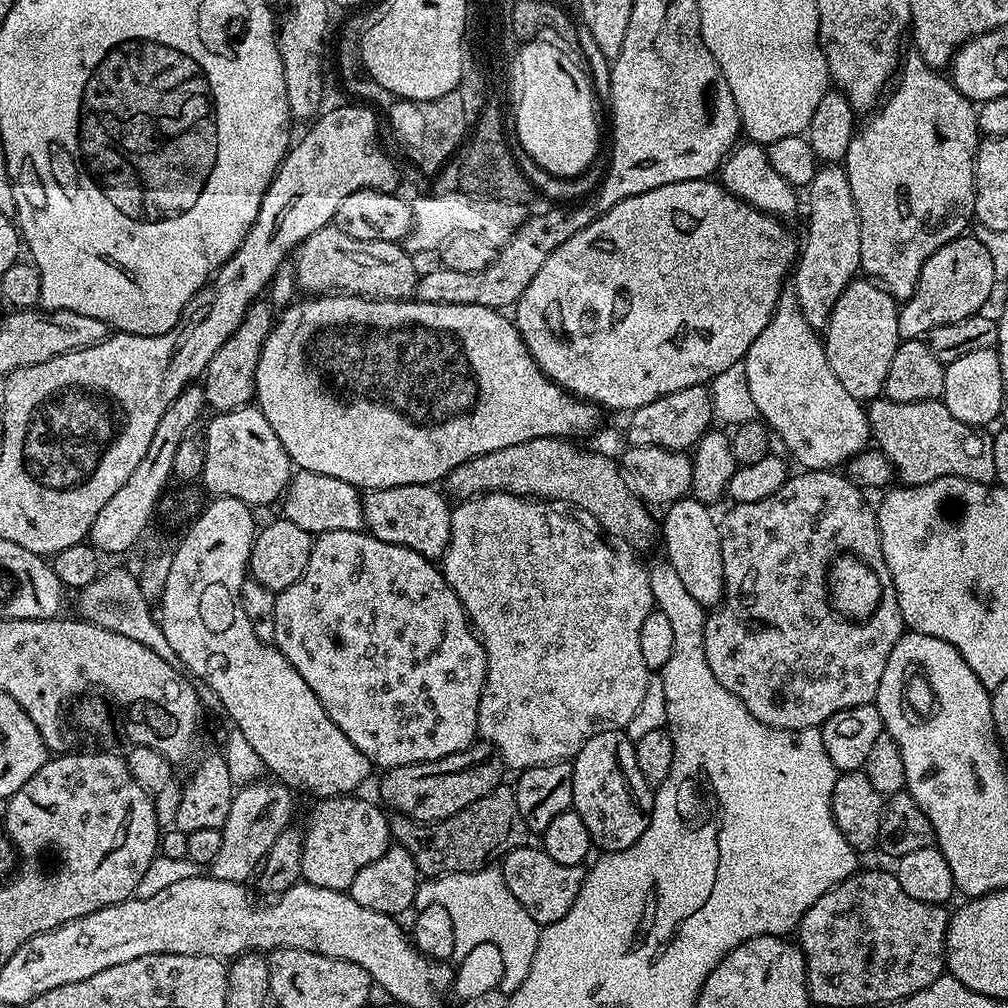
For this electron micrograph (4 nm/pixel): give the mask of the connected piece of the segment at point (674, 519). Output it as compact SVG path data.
M695 498L674 500L667 505L668 512L662 516L662 544L668 551L667 563L674 566L678 578L686 585L687 592L705 610L711 610L724 598L724 570L722 568L722 546L720 524L712 517L713 509Z

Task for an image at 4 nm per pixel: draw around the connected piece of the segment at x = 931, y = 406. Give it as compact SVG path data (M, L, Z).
M877 398L867 405L866 411L871 439L890 458L901 485L929 484L943 476L957 476L979 484L992 484L996 480L993 437L979 427L958 422L946 410L943 399L894 402Z

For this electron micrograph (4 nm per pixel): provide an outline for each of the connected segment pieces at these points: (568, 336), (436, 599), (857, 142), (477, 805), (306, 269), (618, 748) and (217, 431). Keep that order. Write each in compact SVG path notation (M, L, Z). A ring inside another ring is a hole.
M712 178L674 182L658 186L654 190L646 190L646 194L641 196L619 200L612 208L601 211L596 220L586 226L586 230L578 230L574 238L566 238L566 242L562 242L562 246L558 246L558 250L554 250L554 254L546 258L542 270L534 274L530 286L526 286L514 305L516 329L520 331L534 362L538 362L541 370L558 387L605 409L617 408L618 411L628 414L650 402L658 402L658 398L666 398L666 394L674 394L674 390L686 390L686 386L699 384L707 385L713 376L722 374L722 370L730 370L730 366L743 361L750 346L754 346L754 338L758 338L758 334L766 330L780 300L780 293L785 291L784 279L787 276L789 279L798 259L798 240L780 224L783 223L777 217L753 208L751 204L729 192L723 183Z
M330 530L321 532L312 541L310 558L306 562L306 570L289 588L279 593L274 606L274 641L275 647L279 648L283 656L306 678L306 686L314 690L318 702L330 714L334 726L366 754L366 758L372 760L377 769L387 770L406 766L407 764L421 764L438 758L446 758L450 754L458 754L458 750L466 750L478 740L478 706L480 696L484 693L484 679L488 663L484 646L480 637L476 635L469 618L464 613L464 607L454 594L454 590L446 582L443 571L433 561L428 560L422 554L404 547L403 544L391 544L382 542L377 536L361 530Z
M919 54L905 55L902 60L902 67L891 85L890 91L883 97L882 103L867 117L868 120L859 125L856 135L853 136L850 146L846 150L842 167L848 176L850 190L854 194L854 202L860 219L862 230L862 250L860 251L860 272L865 277L879 282L882 287L892 295L897 302L909 300L918 286L918 278L922 274L922 266L942 246L946 246L952 240L965 235L969 231L968 223L971 225L974 220L974 162L976 161L976 148L982 139L980 128L976 125L977 105L967 100L959 90L952 85L947 75L941 74L937 69L931 68Z
M504 782L490 790L490 794L478 798L478 802L470 802L470 806L458 810L458 814L445 820L425 822L399 814L393 815L390 820L390 836L393 841L398 842L399 847L407 850L412 861L416 863L417 873L424 878L445 876L451 872L476 872L480 868L487 868L507 852L525 847L530 839L528 827L522 818L522 810L518 810L515 791L509 785L507 788L507 783Z
M329 226L310 234L300 243L295 253L296 284L300 288L309 288L312 294L340 294L364 296L367 300L406 300L415 293L418 271L412 256L394 240L363 240L350 238L339 226Z
M624 730L594 734L571 761L572 808L586 822L592 843L604 852L627 850L642 838L652 817L653 785L638 770L636 745Z
M245 406L235 408L233 412L222 412L213 415L208 424L208 433L202 437L204 451L204 470L202 483L212 491L213 497L233 496L250 506L272 506L283 497L294 475L292 459L288 457L287 450L282 446L278 434L274 434L274 426L266 422L260 413L259 407Z

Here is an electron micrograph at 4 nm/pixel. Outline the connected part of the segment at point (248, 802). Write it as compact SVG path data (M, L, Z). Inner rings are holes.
M271 783L248 784L233 795L228 821L222 829L222 850L218 850L218 858L214 858L210 865L210 875L214 878L235 884L244 884L251 876L253 879L254 873L263 865L270 846L274 846L274 838L278 838L278 834L293 823L293 793L287 784Z

